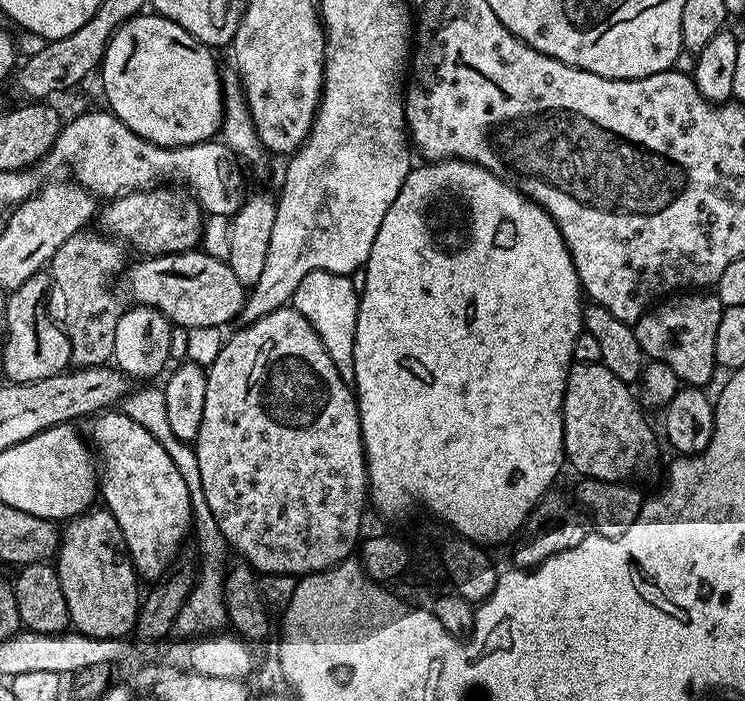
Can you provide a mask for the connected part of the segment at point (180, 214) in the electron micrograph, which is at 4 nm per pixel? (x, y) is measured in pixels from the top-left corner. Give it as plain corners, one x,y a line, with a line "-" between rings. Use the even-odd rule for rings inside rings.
153,186
138,192
125,192
105,204
108,205
105,208
103,205
98,212
99,227
109,237
140,252
136,254
145,257
169,256
171,252
186,252
199,245
196,243
200,240
206,216
195,196
183,187

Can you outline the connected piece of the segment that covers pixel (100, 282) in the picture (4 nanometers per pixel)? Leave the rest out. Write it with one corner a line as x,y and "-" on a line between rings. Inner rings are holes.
81,230
66,238
66,242
58,246
50,261
52,283
55,291
60,291
60,300
64,303
62,327
70,338
72,364
76,368
92,368
96,364
108,364
112,360
114,330
118,330
122,305
108,283
112,276
118,275
120,271
121,275
126,268
125,249
115,239
99,231
88,231

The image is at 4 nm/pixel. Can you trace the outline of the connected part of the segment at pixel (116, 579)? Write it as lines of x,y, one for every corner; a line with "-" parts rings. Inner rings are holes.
96,506
67,521
59,537
54,567
62,594
66,596
68,618
75,631
83,636
118,640
135,629
142,591
136,585
136,568
122,538
122,530
118,530
118,522
111,512

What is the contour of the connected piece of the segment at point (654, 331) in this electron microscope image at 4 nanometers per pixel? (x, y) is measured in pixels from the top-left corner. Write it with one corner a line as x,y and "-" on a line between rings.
700,290
661,299
636,321
636,341
638,346
642,346
649,361
670,366
670,370
674,370
674,374
685,385
708,386
712,375
718,372
714,342
718,335
718,322
722,322
724,310
725,307
717,296

